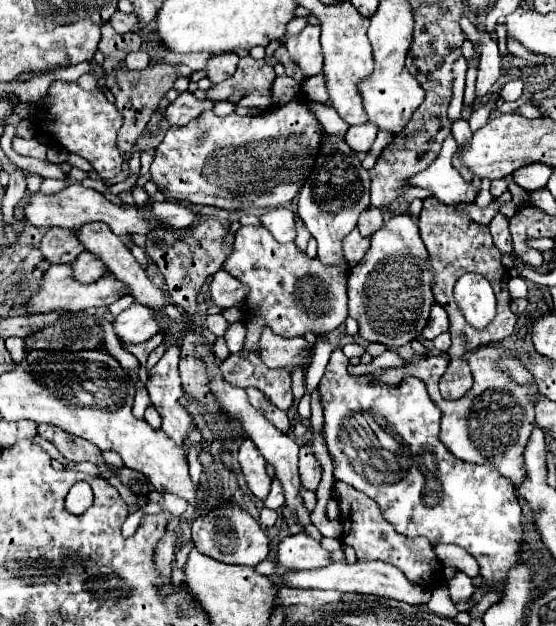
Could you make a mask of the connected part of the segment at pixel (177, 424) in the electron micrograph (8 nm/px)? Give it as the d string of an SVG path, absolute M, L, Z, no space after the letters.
M173 344L163 358L149 372L147 392L149 398L159 412L163 424L161 430L177 444L183 444L185 434L191 428L191 418L187 410L177 402L183 396L181 380L179 380L179 344Z

